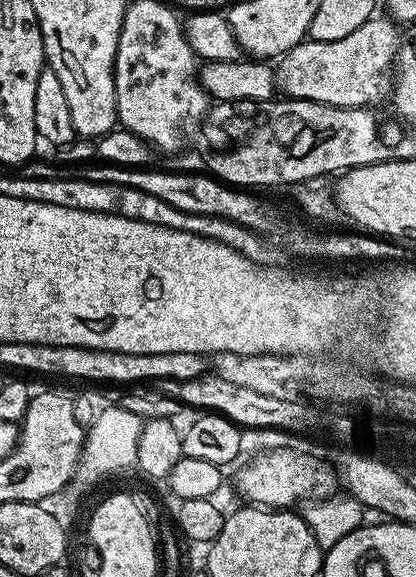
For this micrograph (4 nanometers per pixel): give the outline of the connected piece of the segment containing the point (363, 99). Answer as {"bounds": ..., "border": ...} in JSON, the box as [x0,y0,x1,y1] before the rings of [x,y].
{"bounds":[274,19,400,108],"border":[[[382,19],[366,20],[353,34],[337,38],[337,42],[308,38],[293,46],[274,65],[276,89],[292,100],[312,100],[338,108],[379,106],[392,95],[393,80],[387,77],[387,71],[392,71],[400,51],[398,27],[390,19]]]}

